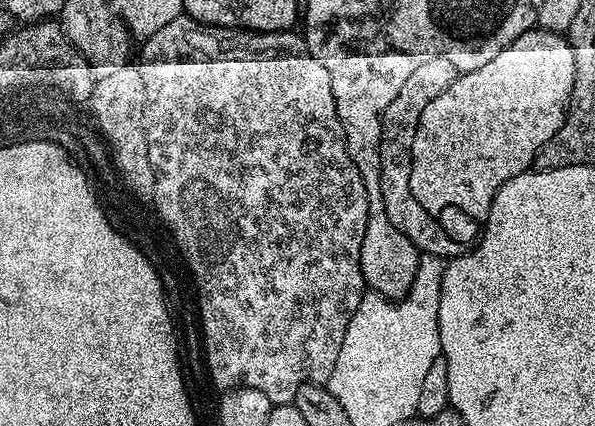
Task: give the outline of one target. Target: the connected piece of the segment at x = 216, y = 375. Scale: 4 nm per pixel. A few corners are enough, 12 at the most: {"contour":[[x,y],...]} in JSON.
{"contour":[[297,32],[139,72],[218,391],[328,383],[367,188]]}

